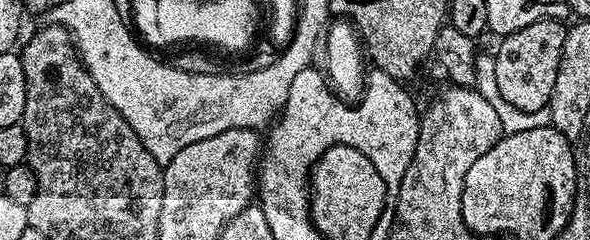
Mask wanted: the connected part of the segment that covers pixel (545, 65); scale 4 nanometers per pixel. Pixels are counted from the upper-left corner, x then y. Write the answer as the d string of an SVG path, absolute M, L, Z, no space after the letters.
M547 18L518 32L503 35L499 39L500 47L494 50L495 75L502 97L524 112L537 112L547 107L558 80L558 68L562 60L562 44L566 44L566 26L563 21Z

